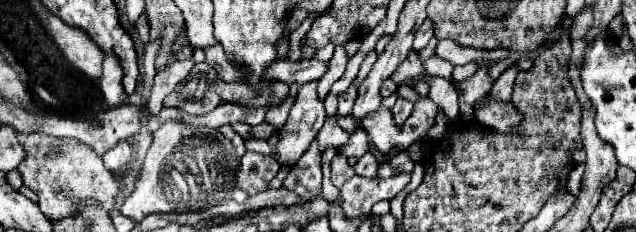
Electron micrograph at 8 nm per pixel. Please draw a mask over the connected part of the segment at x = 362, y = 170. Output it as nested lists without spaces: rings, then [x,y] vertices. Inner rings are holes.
[[[373,153],[363,155],[363,157],[357,161],[357,165],[355,165],[355,173],[361,175],[361,177],[369,177],[369,179],[377,177],[377,169],[379,169],[379,163],[377,163],[377,159],[375,159]]]

